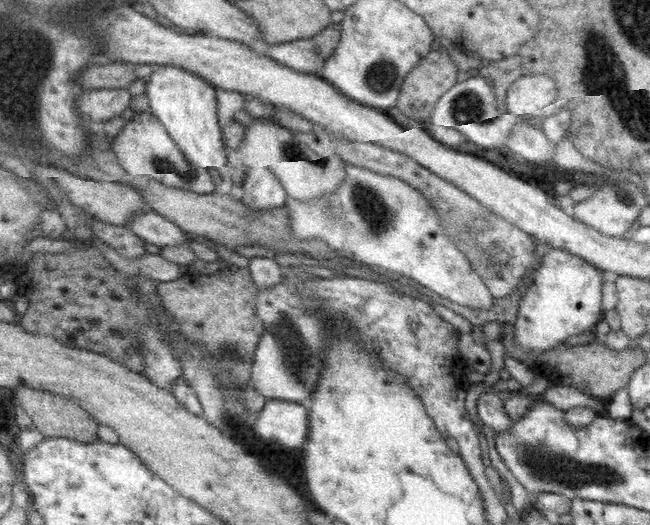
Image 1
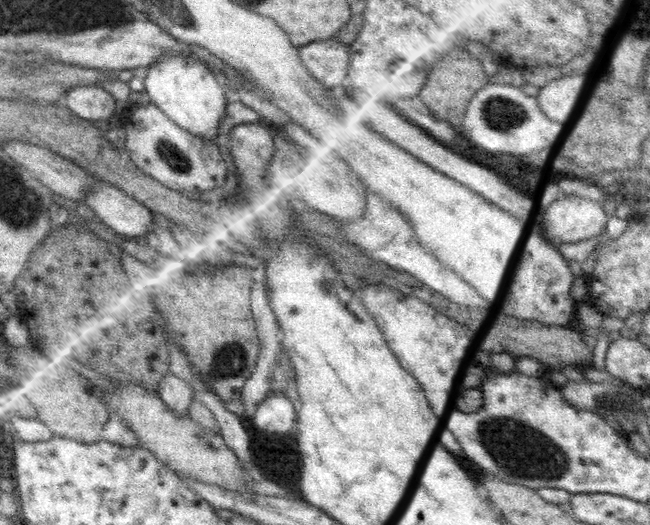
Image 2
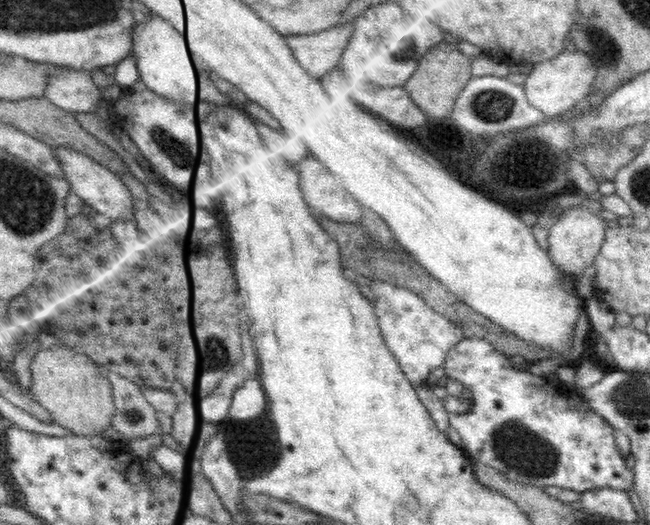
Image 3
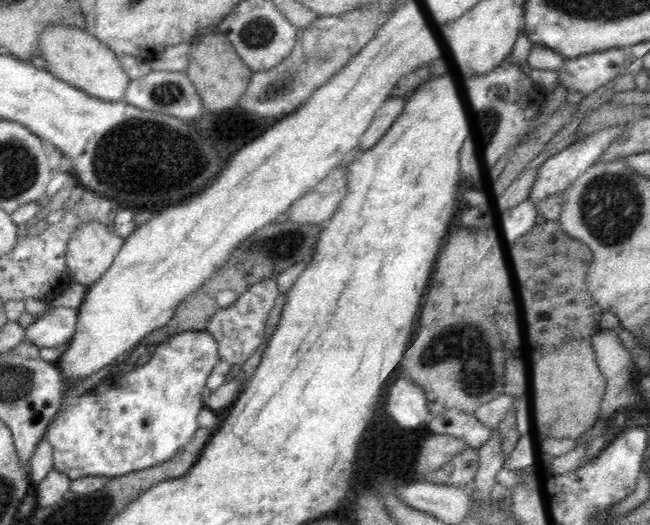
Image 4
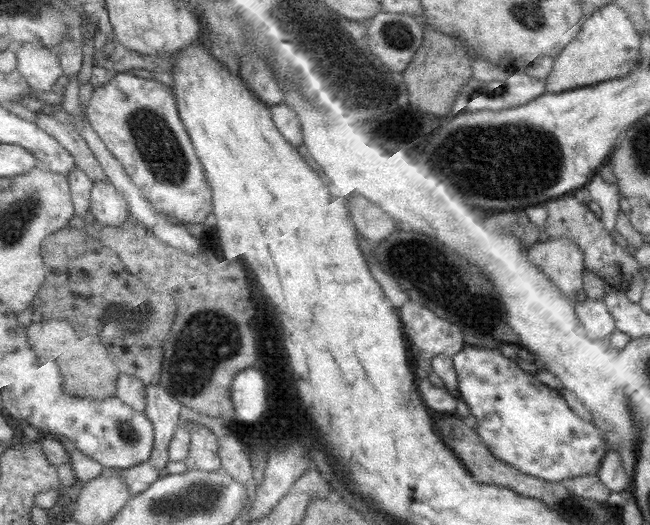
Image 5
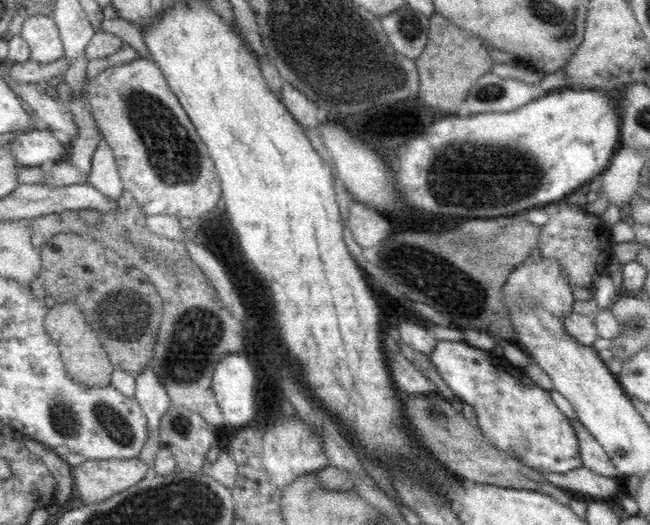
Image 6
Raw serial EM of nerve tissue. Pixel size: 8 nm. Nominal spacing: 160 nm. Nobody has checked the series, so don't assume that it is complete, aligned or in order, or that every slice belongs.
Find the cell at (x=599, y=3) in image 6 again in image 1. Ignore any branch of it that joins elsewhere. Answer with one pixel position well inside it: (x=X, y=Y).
(x=531, y=95)

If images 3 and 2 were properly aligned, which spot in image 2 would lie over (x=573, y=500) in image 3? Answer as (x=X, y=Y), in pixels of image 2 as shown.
(x=570, y=497)

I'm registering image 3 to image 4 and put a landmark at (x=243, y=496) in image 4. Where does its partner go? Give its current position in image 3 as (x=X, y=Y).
(x=415, y=501)

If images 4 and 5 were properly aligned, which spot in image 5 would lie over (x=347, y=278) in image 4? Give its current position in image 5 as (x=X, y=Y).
(x=332, y=290)

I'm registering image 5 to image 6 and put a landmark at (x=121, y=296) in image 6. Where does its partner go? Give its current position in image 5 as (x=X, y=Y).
(x=118, y=302)

